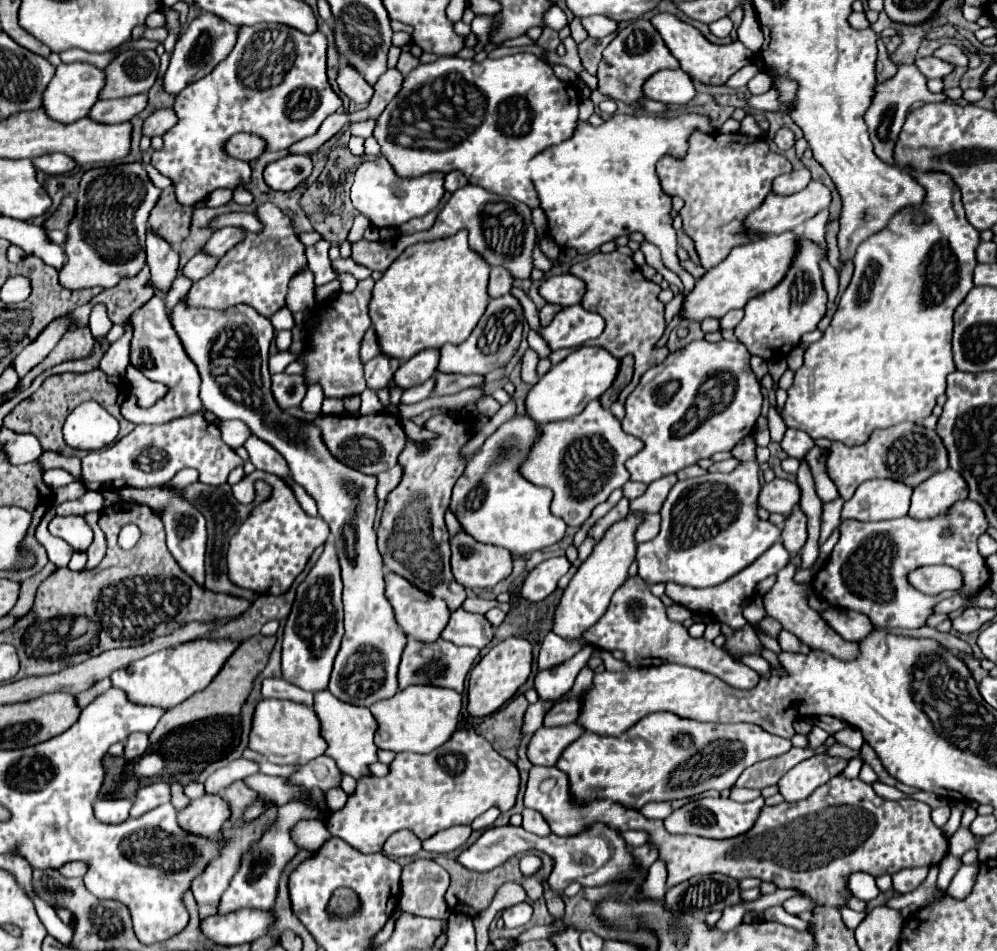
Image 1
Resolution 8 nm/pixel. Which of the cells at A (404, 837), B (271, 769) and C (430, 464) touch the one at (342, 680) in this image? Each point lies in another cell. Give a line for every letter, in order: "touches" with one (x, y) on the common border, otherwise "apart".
A: apart
B: apart
C: touches (379, 552)

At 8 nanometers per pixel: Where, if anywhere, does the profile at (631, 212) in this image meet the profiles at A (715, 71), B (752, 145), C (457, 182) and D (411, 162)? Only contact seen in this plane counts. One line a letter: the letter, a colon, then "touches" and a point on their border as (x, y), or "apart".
A: apart
B: touches (677, 156)
C: apart
D: touches (538, 153)

